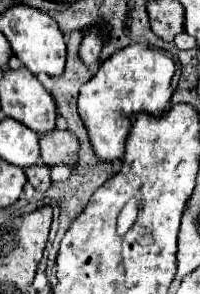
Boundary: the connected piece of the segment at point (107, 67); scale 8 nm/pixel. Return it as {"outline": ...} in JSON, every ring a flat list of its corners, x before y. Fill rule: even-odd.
{"outline":[[133,44,105,60,99,72,81,86,77,100,79,116,89,132,93,152,99,160,113,162,123,158,125,138,129,134,133,114,161,116,165,112,171,94,177,88,177,72,179,64,173,56,147,44]]}

